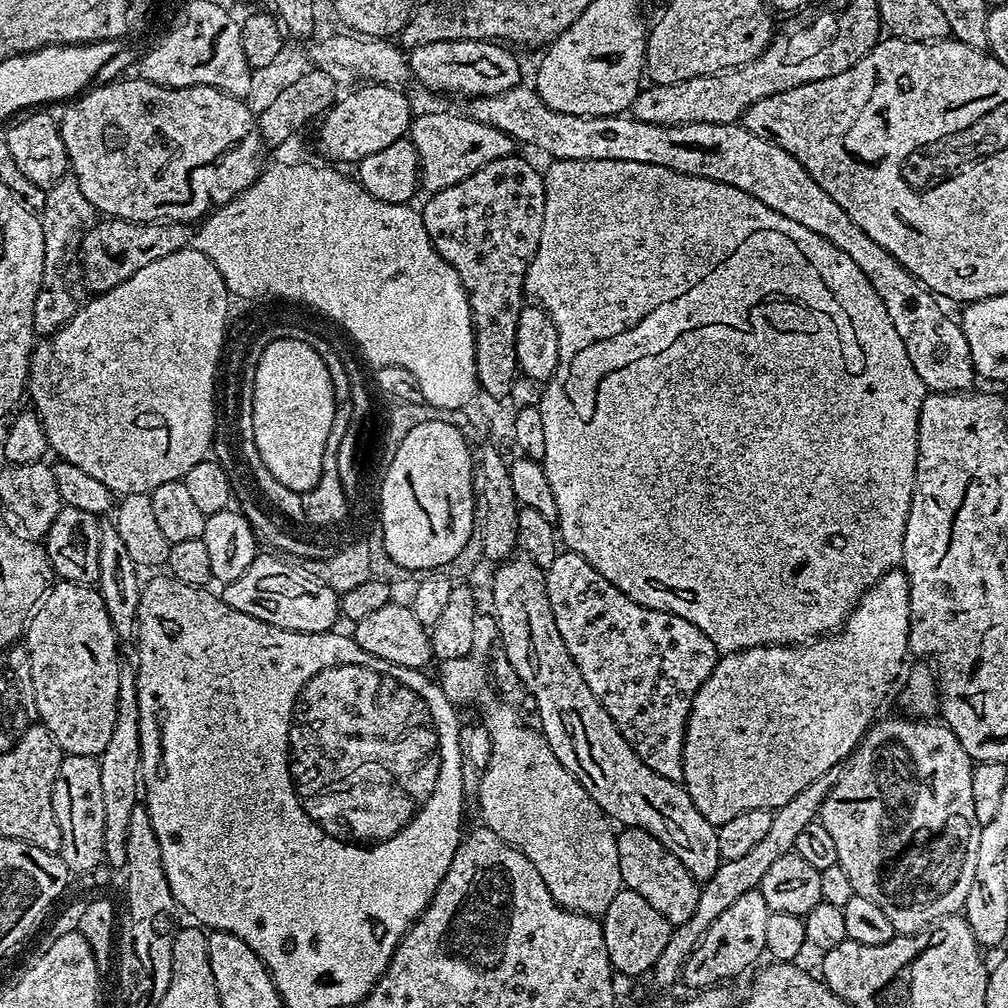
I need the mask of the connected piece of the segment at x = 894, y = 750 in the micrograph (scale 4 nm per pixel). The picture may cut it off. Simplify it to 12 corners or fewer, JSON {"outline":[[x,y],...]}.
{"outline":[[877,719],[820,807],[897,934],[972,889],[974,761]]}

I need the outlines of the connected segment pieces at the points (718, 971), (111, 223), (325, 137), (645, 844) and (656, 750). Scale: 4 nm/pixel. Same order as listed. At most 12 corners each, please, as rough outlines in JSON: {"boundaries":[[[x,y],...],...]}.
{"boundaries":[[[742,894],[681,965],[699,990],[751,969],[765,955],[769,913]],[[104,218],[78,241],[92,294],[192,243],[184,222]],[[371,82],[319,121],[316,148],[358,162],[405,139],[414,109]],[[641,828],[616,837],[620,882],[669,925],[701,885]],[[576,552],[544,585],[590,694],[679,781],[714,642]]]}

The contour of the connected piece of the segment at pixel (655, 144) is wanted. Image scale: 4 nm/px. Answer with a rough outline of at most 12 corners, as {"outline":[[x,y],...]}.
{"outline":[[535,87],[467,115],[552,160],[726,182],[854,258],[925,389],[977,379],[959,323],[782,146],[743,123],[550,110]]}

